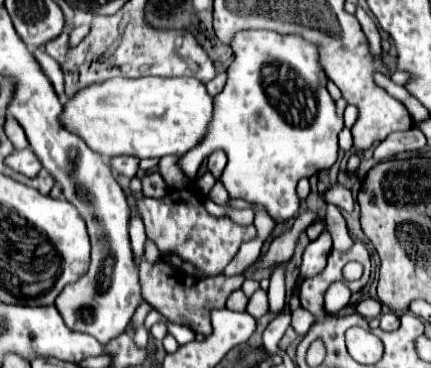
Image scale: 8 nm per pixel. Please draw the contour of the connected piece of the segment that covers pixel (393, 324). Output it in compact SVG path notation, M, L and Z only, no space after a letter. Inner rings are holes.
M387 312L387 314L381 314L381 324L379 324L379 328L381 330L385 330L385 332L393 332L393 330L397 330L399 328L399 316L397 314L393 314L393 312Z

